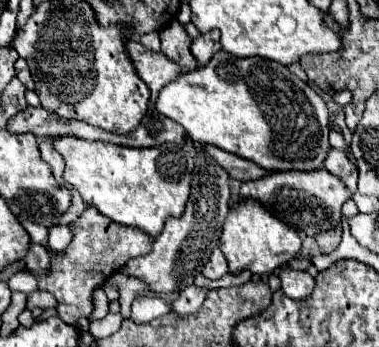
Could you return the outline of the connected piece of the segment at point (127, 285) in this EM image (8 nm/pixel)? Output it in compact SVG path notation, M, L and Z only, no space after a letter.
M120 271L114 273L110 277L110 281L114 281L120 289L120 305L122 305L122 317L126 319L130 315L130 303L134 301L134 297L138 295L138 291L150 291L148 285L144 285L140 279L134 279L134 277L126 277L122 275Z

